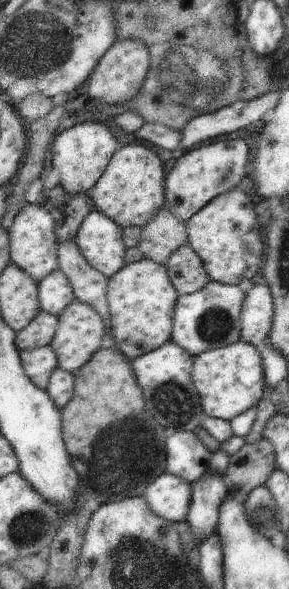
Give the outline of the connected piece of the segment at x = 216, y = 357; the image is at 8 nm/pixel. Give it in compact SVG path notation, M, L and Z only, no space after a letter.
M242 340L199 354L193 364L191 379L200 395L204 416L227 421L258 404L266 384L259 350Z

